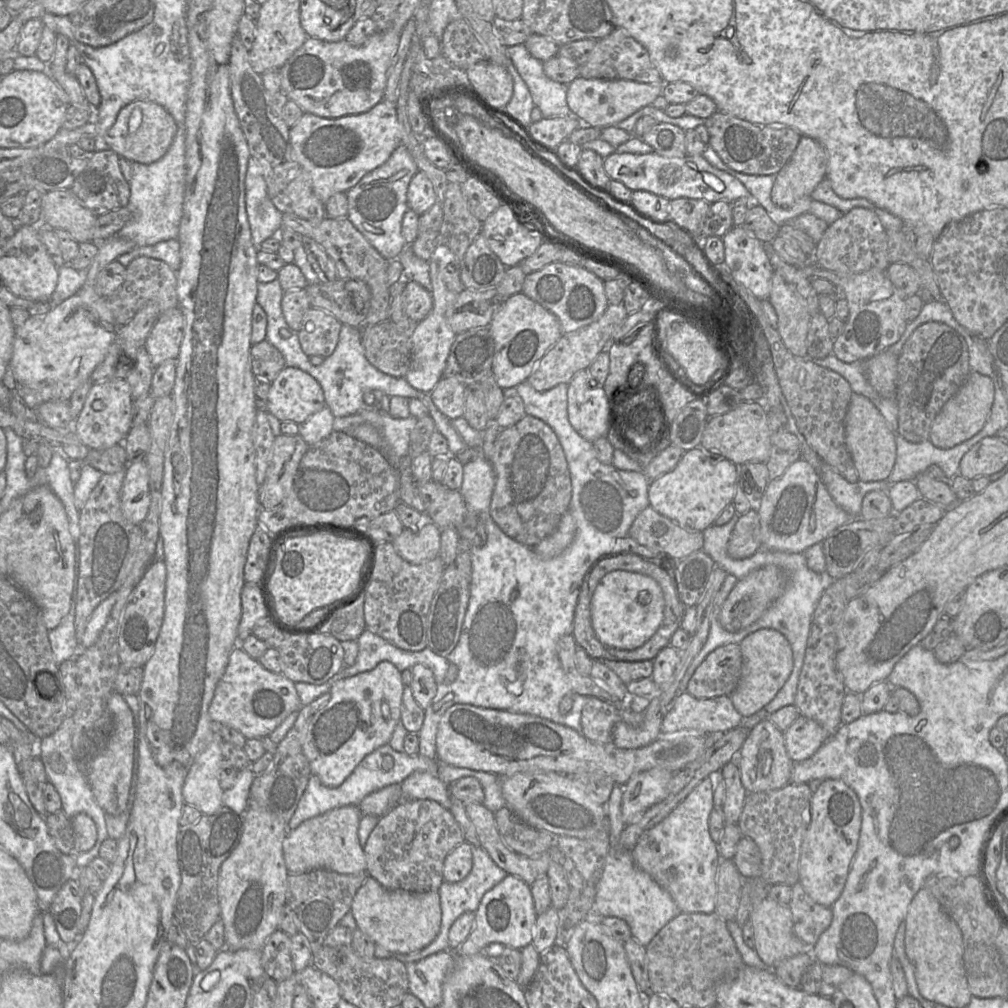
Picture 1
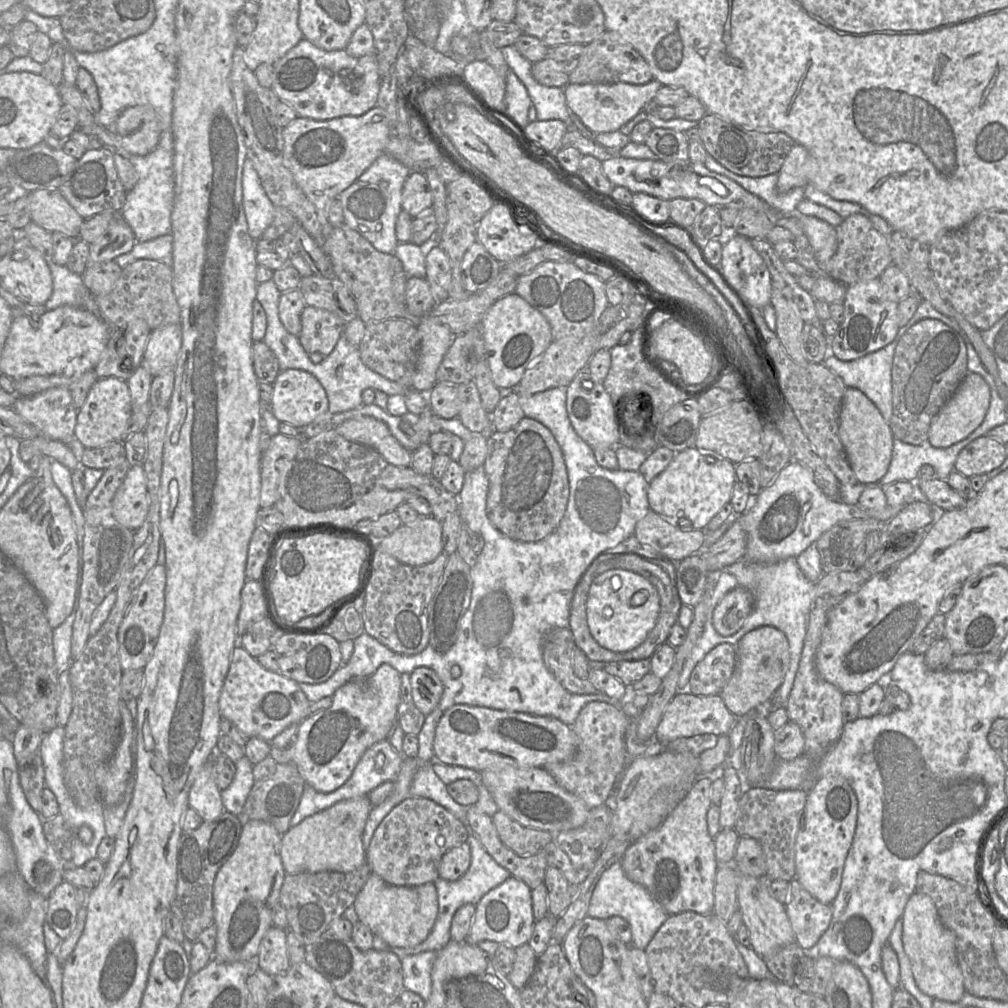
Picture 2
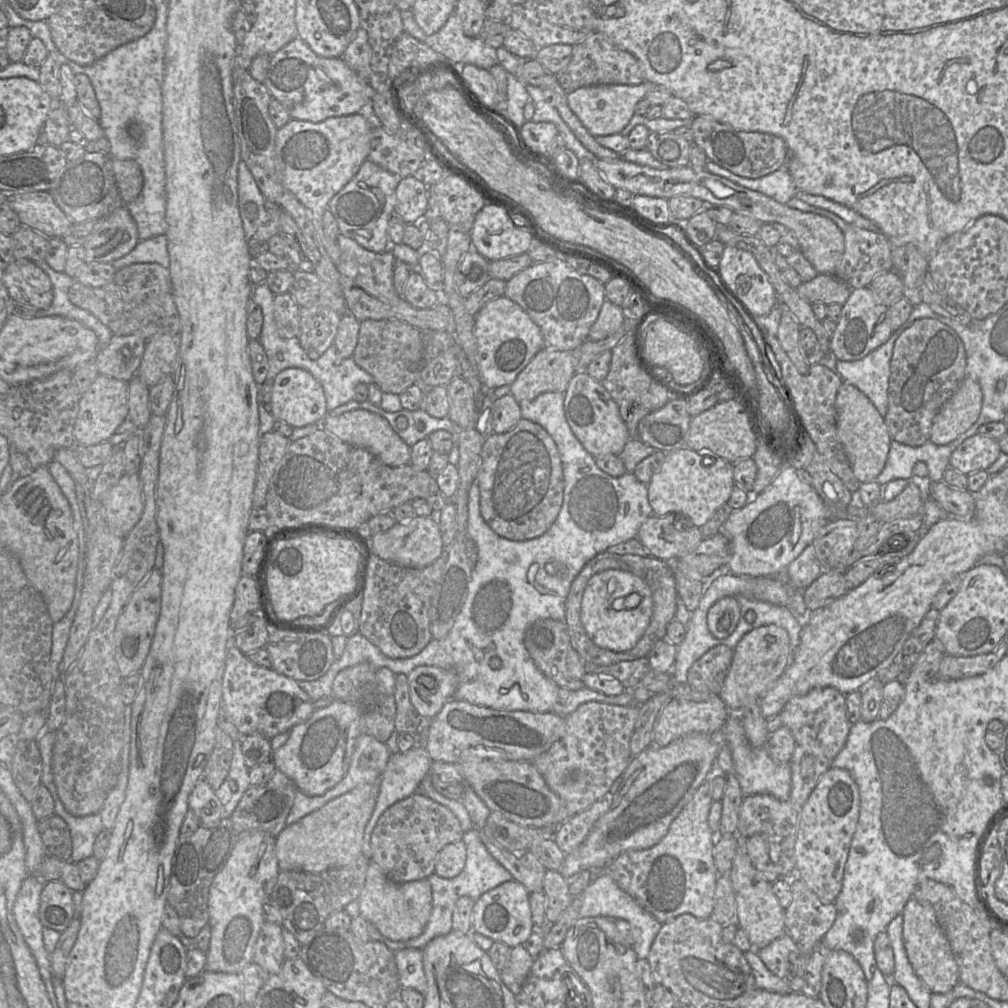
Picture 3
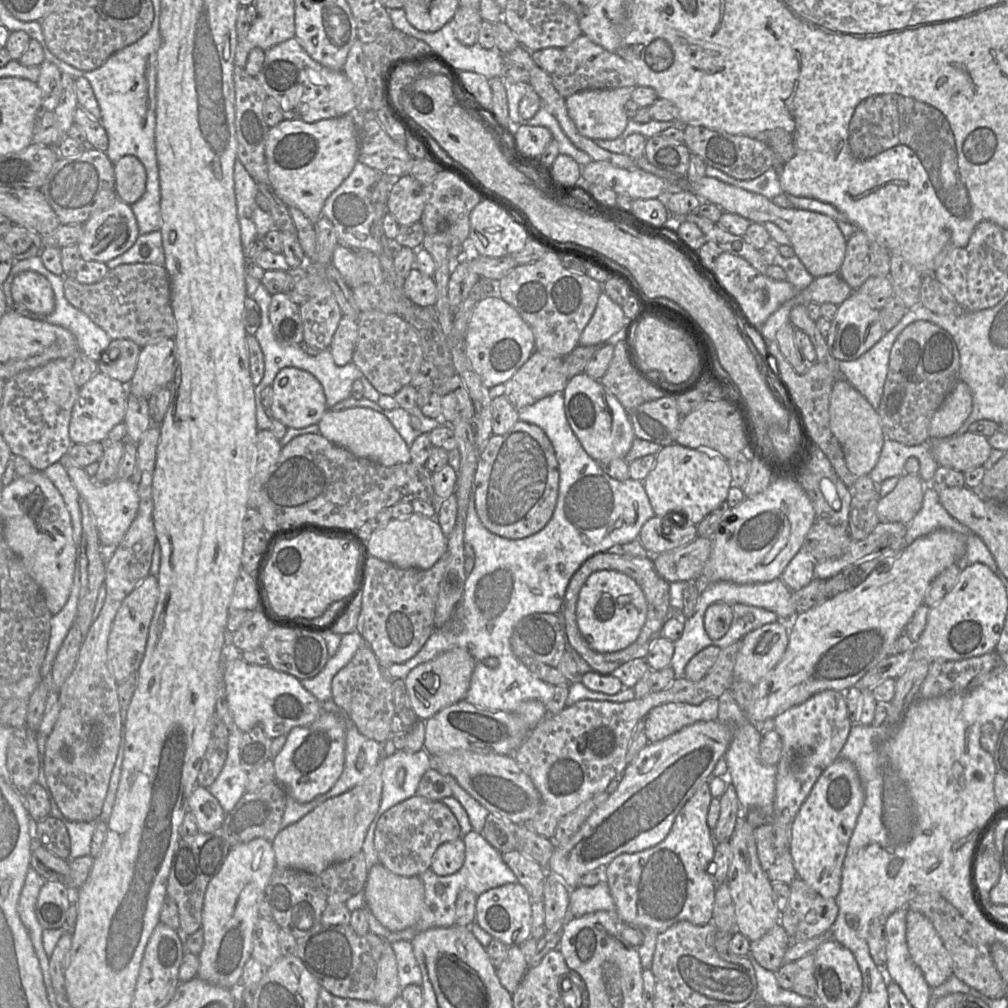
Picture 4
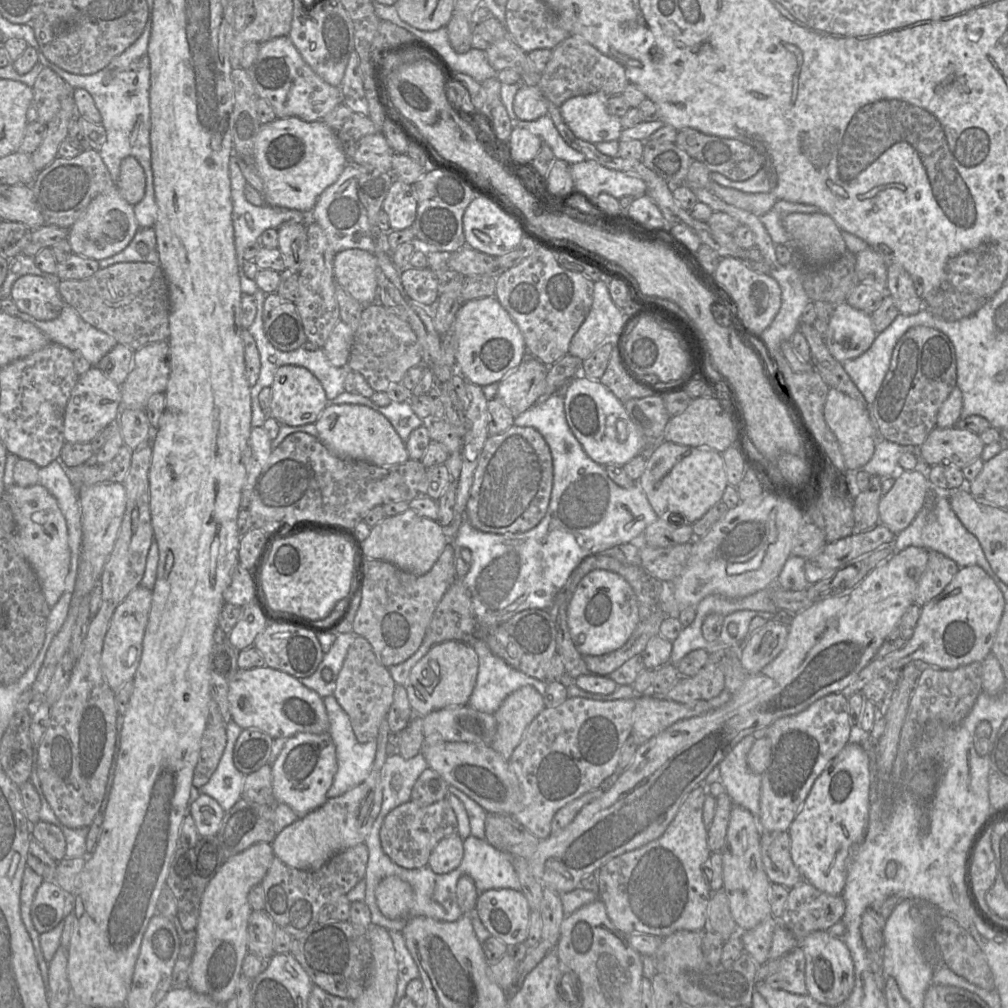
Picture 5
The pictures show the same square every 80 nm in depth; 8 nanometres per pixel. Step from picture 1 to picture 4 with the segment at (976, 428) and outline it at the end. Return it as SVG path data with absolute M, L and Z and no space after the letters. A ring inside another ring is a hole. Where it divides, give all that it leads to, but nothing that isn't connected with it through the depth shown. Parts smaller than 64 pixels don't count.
M959 381L945 398L930 422L929 437L953 436L972 411L972 393L969 386Z

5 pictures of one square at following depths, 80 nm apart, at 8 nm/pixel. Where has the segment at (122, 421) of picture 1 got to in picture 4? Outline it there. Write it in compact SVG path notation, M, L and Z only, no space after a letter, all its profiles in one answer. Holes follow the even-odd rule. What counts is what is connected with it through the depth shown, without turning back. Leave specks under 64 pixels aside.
M96 372L83 386L72 409L69 437L72 444L89 444L105 440L114 426L124 421L129 393L127 385L102 372Z

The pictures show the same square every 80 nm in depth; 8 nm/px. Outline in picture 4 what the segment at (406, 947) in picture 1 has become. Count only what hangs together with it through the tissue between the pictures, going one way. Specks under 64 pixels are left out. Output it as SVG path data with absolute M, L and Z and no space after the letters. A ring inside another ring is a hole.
M377 863L368 871L363 892L366 908L372 912L381 925L392 932L405 930L420 919L424 906L425 888L419 876L399 876Z

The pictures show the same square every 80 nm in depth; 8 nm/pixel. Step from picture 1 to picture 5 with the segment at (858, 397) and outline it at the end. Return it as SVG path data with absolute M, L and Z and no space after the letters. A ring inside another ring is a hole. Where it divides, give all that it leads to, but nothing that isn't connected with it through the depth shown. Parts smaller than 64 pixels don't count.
M830 388L824 406L824 418L838 440L846 468L858 470L867 464L874 454L877 443L877 430L868 408L847 394Z

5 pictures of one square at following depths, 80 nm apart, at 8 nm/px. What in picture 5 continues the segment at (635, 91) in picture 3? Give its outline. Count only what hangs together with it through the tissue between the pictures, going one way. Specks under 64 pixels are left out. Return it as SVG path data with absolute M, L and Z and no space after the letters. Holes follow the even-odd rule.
M596 92L571 97L561 104L562 118L576 137L593 144L619 140L620 117L607 111L608 97Z

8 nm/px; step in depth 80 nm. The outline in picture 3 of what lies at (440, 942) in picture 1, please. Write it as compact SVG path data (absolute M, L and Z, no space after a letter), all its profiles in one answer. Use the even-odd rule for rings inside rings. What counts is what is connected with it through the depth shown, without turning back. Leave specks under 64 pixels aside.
M477 828L465 832L462 840L466 845L467 853L466 864L462 872L452 879L439 877L436 873L427 878L431 884L433 906L429 921L423 932L419 936L406 941L393 941L383 936L373 924L368 922L370 940L384 943L393 952L406 948L423 949L432 939L452 931L452 915L455 904L460 897L467 896L476 902L487 891L513 880L512 875L489 853Z

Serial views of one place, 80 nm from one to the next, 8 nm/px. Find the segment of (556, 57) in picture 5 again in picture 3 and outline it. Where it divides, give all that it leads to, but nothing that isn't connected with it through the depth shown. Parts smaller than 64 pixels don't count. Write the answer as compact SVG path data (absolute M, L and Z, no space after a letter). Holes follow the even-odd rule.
M597 31L573 45L569 64L564 70L556 74L556 78L566 93L590 85L638 85L645 81L643 69L637 58L616 46L607 36Z

